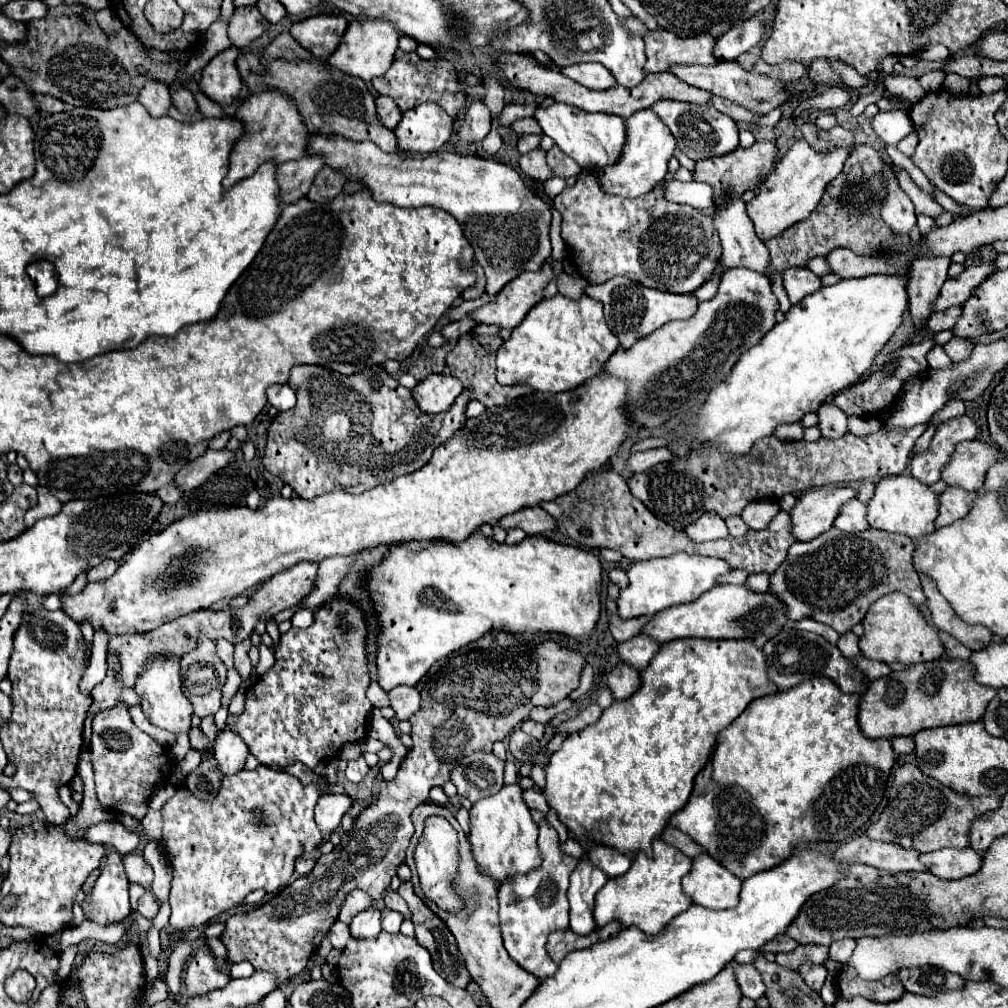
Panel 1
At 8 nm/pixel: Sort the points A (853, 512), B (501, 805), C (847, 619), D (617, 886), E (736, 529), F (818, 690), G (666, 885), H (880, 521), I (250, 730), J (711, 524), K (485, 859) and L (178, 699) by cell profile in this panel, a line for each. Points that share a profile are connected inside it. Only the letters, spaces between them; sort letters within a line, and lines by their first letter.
A
B K
C
D G
E
F
H
I
J
L

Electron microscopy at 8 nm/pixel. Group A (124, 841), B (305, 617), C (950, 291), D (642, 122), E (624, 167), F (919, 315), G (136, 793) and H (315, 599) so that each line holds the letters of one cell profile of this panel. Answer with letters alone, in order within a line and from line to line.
A
B
C
D E
F
G
H

